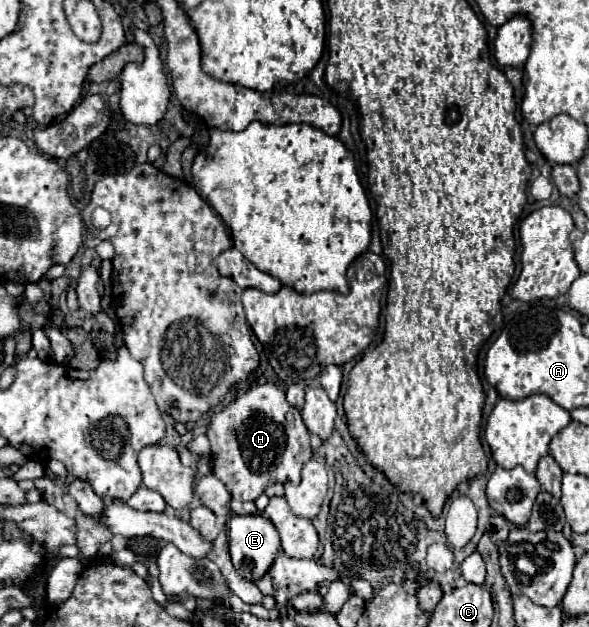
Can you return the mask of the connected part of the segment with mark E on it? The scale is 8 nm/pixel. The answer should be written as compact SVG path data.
M233 516L229 520L231 562L241 578L245 578L249 582L261 580L267 574L267 568L271 568L279 548L281 548L279 534L267 518L263 518L263 516Z

